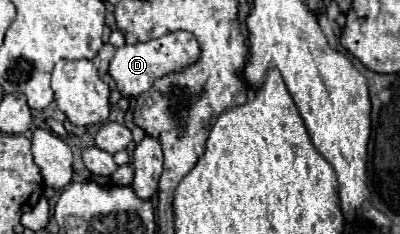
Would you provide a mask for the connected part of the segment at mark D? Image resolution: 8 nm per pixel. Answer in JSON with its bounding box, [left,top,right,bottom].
[110,31,200,97]

